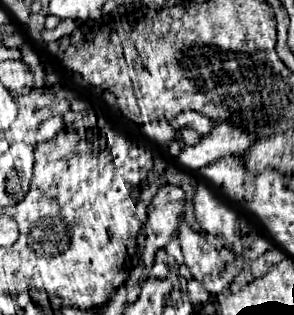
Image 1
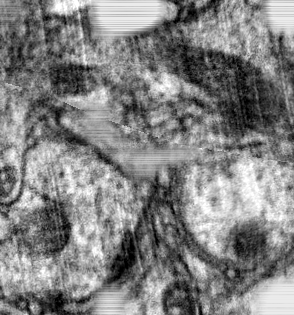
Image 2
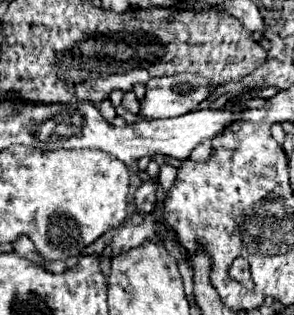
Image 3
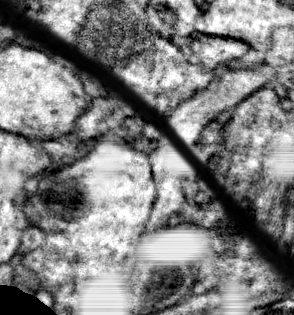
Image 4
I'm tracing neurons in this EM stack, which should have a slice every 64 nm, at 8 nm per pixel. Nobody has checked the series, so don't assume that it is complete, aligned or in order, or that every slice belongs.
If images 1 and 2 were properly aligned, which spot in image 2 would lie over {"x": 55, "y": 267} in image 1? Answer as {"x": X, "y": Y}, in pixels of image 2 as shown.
{"x": 53, "y": 261}

